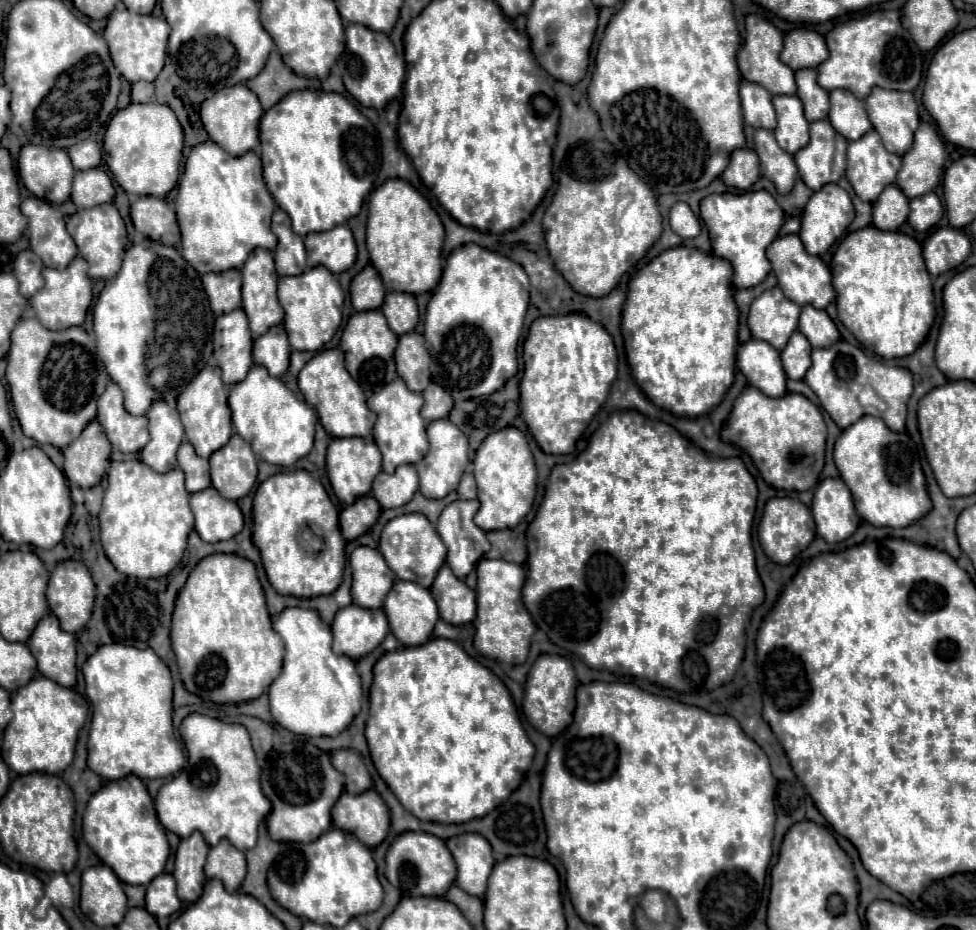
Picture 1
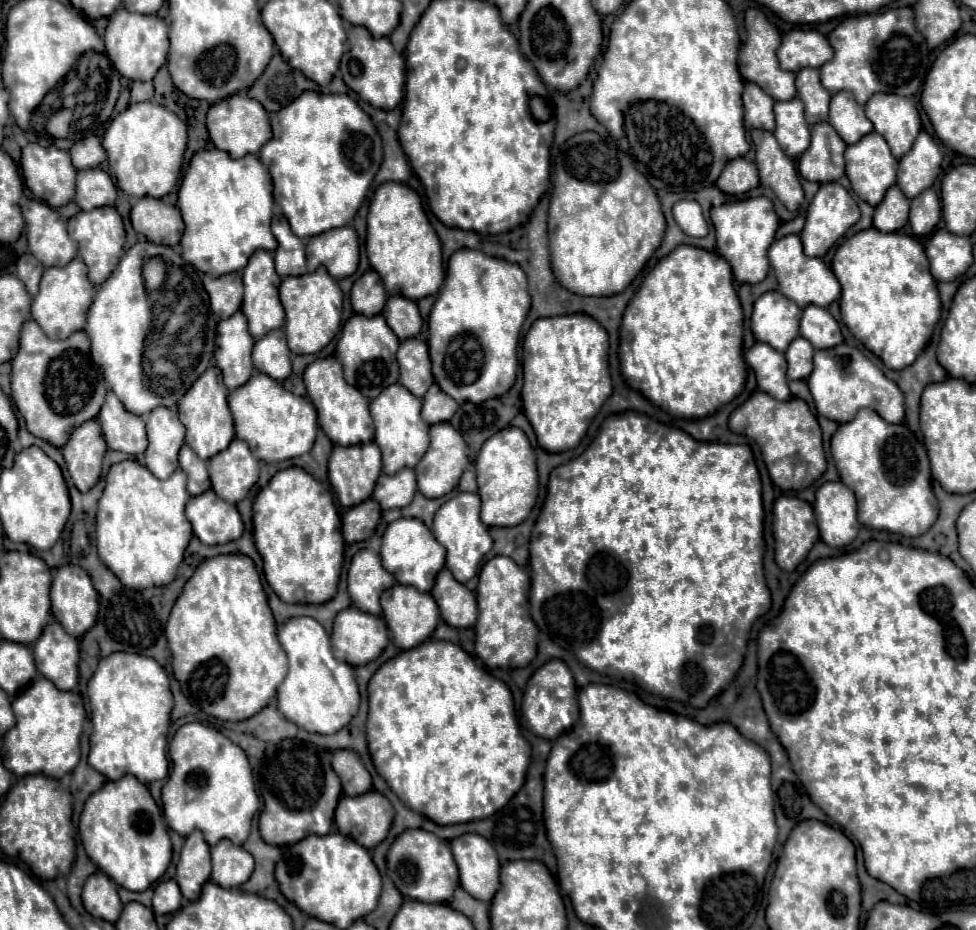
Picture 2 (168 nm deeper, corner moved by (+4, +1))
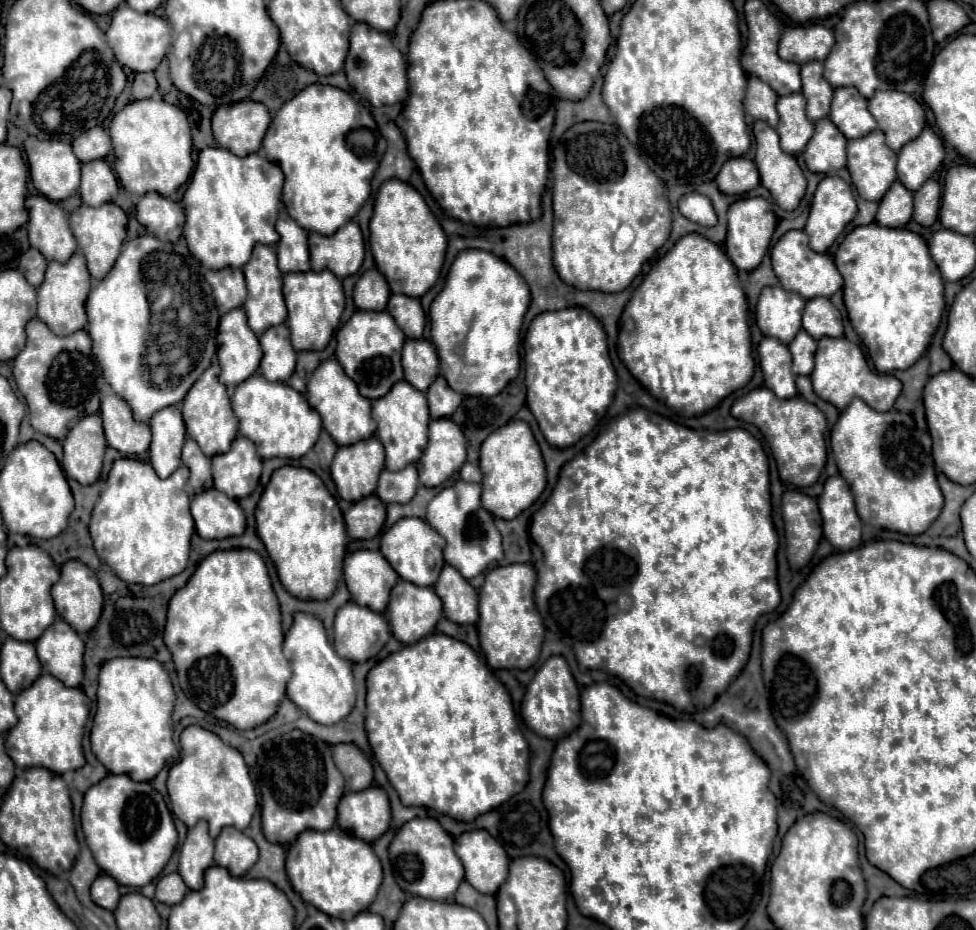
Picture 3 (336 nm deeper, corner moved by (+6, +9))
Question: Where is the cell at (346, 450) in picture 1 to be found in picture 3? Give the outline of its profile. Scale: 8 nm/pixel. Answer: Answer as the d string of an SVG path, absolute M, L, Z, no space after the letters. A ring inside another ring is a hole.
M377 438L361 440L351 446L339 446L331 462L331 476L339 496L347 502L357 502L363 496L373 494L383 462L383 444Z

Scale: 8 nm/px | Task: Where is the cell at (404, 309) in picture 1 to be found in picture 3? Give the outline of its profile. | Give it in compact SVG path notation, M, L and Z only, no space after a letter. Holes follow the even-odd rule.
M391 294L387 312L391 312L391 316L395 318L401 332L407 338L421 338L423 328L425 328L425 314L417 298L403 296L403 294Z

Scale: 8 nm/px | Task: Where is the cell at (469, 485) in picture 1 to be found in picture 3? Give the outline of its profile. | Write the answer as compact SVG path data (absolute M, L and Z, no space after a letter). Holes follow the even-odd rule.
M465 462L459 474L461 474L461 478L467 480L467 482L481 482L481 478L483 478L479 466L477 466L477 464L471 464L471 462Z

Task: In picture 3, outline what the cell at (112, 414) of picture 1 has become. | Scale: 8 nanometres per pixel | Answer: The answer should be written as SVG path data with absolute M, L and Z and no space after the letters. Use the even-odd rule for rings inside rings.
M115 394L103 396L99 414L103 418L105 438L111 448L123 454L141 454L149 448L151 442L149 424L139 424L123 398Z

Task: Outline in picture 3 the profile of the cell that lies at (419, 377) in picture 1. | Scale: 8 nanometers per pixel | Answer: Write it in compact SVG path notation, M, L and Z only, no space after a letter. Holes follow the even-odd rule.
M405 340L403 344L405 380L425 392L439 374L439 358L429 340Z

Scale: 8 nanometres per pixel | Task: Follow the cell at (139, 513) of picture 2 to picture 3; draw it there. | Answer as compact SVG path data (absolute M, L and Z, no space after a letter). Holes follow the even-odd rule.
M119 458L113 462L107 484L93 508L93 518L89 522L89 532L93 538L93 548L97 556L125 582L153 586L175 574L181 574L189 564L189 540L195 532L189 514L189 496L183 486L189 478L185 466L179 466L169 478L159 478L149 462Z

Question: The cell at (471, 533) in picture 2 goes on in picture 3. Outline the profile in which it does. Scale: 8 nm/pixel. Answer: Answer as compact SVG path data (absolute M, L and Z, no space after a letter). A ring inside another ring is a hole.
M455 482L449 488L443 488L427 508L427 522L435 528L447 542L445 562L451 564L467 580L483 572L491 562L503 558L501 534L493 524L493 516L481 506L481 484Z

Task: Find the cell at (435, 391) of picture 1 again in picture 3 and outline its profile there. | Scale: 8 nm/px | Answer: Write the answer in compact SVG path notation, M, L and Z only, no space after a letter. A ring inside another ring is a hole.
M437 376L437 380L431 384L431 388L425 392L425 396L429 402L431 418L449 418L463 400L463 396L459 392L449 388L449 384L443 376Z

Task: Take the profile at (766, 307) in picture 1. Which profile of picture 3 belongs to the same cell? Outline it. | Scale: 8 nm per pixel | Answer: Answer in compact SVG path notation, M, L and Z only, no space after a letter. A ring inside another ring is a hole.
M767 286L755 308L757 326L763 336L773 336L783 344L789 344L801 330L803 306L805 300L799 294L787 292L781 286Z

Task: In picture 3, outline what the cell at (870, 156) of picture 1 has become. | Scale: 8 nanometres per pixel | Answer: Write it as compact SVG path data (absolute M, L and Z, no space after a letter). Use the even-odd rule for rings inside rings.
M881 130L869 132L867 136L861 136L859 140L847 142L847 170L851 174L851 180L859 196L865 200L879 202L883 198L887 188L897 180L895 164L897 164L897 154L885 144L885 136Z

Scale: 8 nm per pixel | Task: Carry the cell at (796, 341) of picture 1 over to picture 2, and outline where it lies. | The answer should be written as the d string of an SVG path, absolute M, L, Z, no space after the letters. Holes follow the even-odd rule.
M797 336L793 344L789 344L787 352L787 378L789 380L807 380L813 372L813 346L803 338Z

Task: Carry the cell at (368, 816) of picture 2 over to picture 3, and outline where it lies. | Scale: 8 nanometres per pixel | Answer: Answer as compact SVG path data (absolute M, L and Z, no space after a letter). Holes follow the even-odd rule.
M371 786L361 792L347 792L337 806L337 824L367 842L385 834L389 822L391 804L387 792L379 786Z

